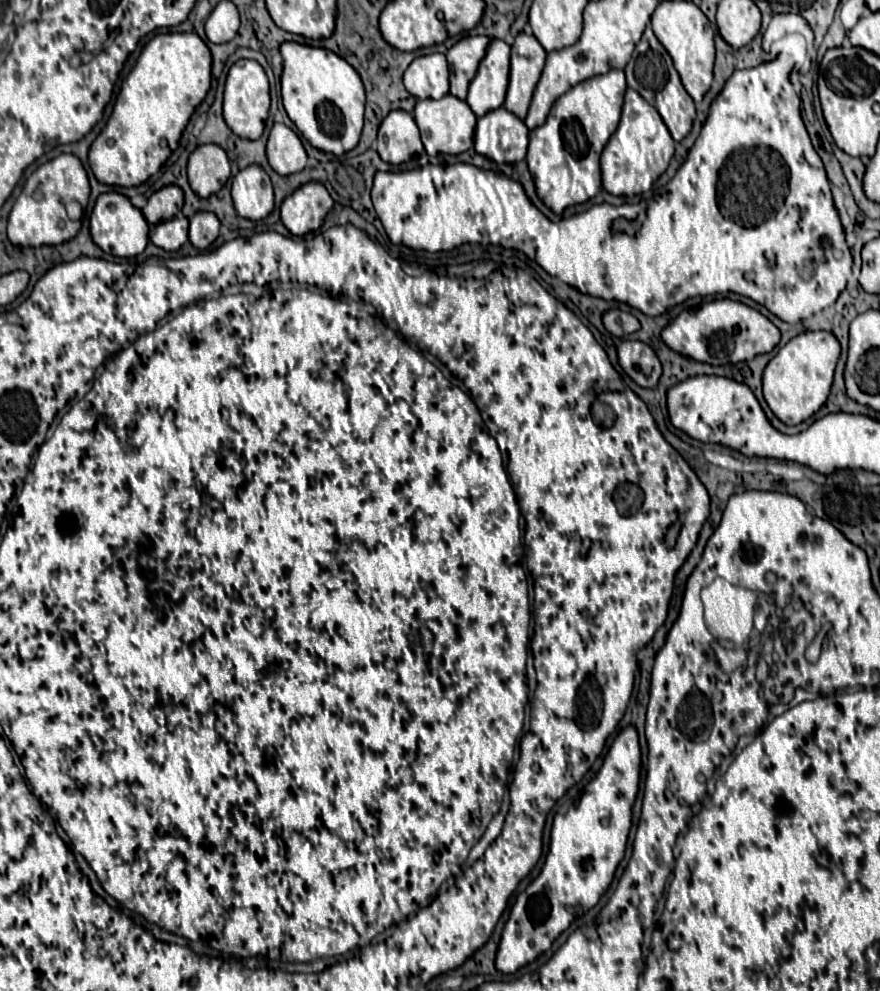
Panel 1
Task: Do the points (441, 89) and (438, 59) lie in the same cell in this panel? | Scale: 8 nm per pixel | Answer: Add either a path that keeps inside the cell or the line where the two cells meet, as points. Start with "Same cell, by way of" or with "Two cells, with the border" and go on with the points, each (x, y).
Same cell, by way of (432, 77)

